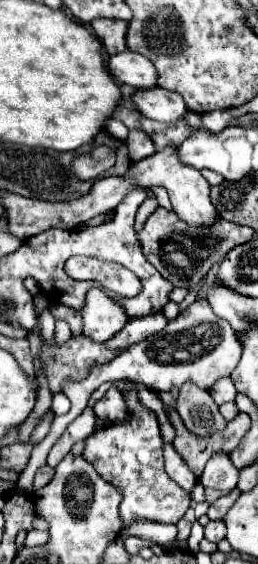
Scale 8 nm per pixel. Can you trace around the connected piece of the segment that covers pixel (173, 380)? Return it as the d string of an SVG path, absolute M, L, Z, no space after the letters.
M206 298L194 300L184 312L180 312L176 318L172 318L162 332L158 332L142 342L136 342L134 346L128 346L126 350L120 350L112 360L108 360L104 364L94 364L90 368L90 374L84 380L66 382L64 394L72 402L72 408L66 414L56 416L50 426L50 434L38 446L34 446L28 466L22 470L20 480L16 482L16 488L24 494L34 494L36 470L46 464L46 456L48 456L50 448L54 446L54 442L62 436L66 426L88 406L92 392L100 384L128 378L138 384L144 384L152 392L166 392L172 388L182 388L186 382L192 382L192 384L200 386L202 390L210 390L216 384L216 380L232 374L232 370L236 368L236 364L240 360L240 352L242 352L240 338L234 332L234 328L230 326L230 322L218 318L212 312Z

